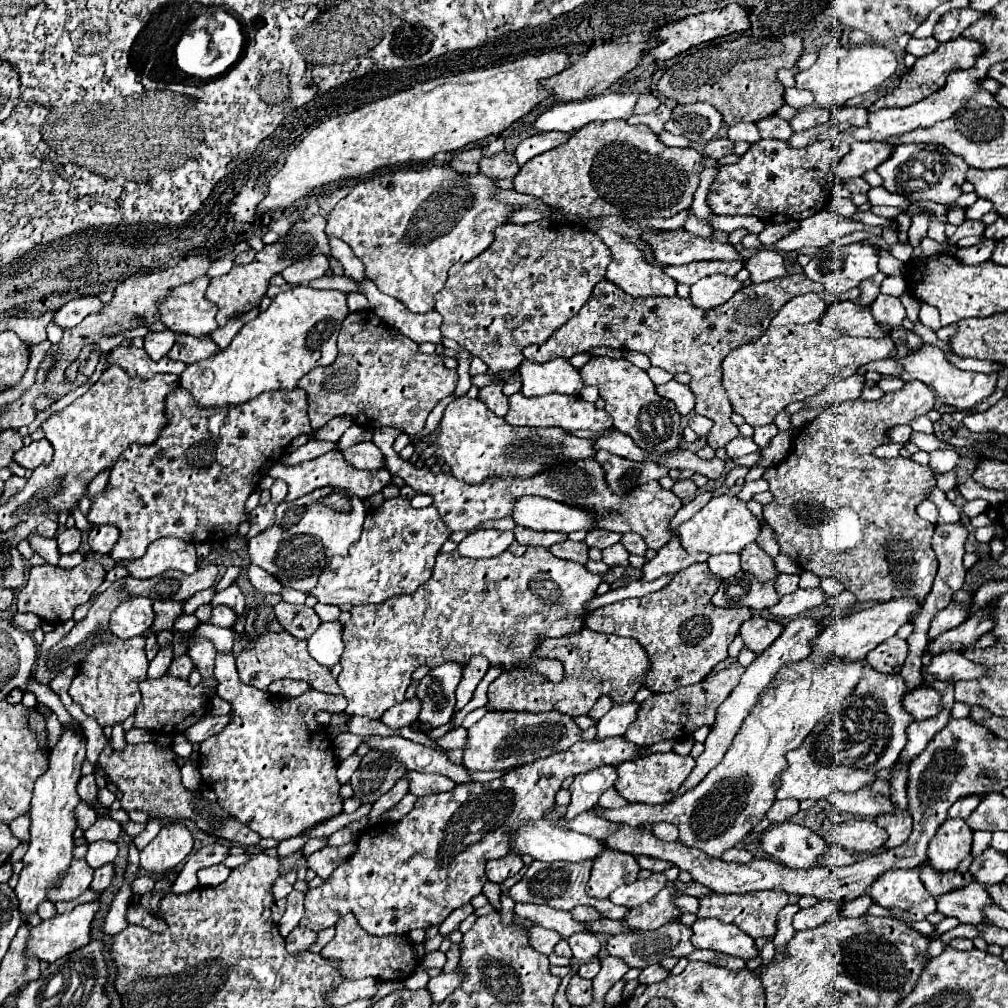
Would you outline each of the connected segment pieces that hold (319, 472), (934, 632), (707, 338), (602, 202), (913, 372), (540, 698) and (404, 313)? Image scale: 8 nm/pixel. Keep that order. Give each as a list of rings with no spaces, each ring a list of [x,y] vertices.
[[[335,448],[315,460],[307,460],[307,462],[301,462],[301,464],[295,464],[295,466],[285,466],[285,464],[275,464],[269,472],[267,472],[271,478],[279,478],[283,482],[287,482],[289,486],[289,494],[287,494],[287,500],[295,500],[307,492],[313,492],[315,488],[323,488],[323,486],[335,486],[335,488],[341,488],[341,490],[347,490],[355,496],[359,496],[361,500],[373,496],[373,494],[379,494],[385,486],[391,484],[391,472],[387,468],[381,468],[381,470],[359,470],[355,466],[351,466],[343,454]]]
[[[951,602],[947,608],[943,608],[933,620],[931,620],[931,628],[927,632],[929,640],[935,640],[939,634],[957,628],[959,624],[963,624],[967,620],[967,608],[959,606],[957,602]]]
[[[789,274],[785,278],[777,278],[771,282],[763,282],[763,284],[749,284],[743,286],[739,292],[735,292],[735,296],[725,302],[723,306],[711,308],[711,310],[701,310],[697,306],[693,306],[693,302],[689,298],[679,298],[679,296],[671,296],[671,298],[631,298],[629,294],[623,294],[623,290],[619,290],[619,286],[615,286],[613,282],[599,282],[591,294],[591,298],[585,302],[583,310],[579,310],[579,314],[575,314],[575,318],[571,318],[567,324],[563,324],[563,328],[555,330],[555,334],[539,346],[527,346],[523,350],[525,360],[529,362],[549,362],[553,358],[571,358],[579,352],[585,352],[593,346],[611,346],[611,348],[619,348],[619,350],[637,350],[649,356],[653,366],[659,366],[667,372],[687,372],[691,374],[691,390],[697,396],[697,404],[695,404],[695,412],[703,414],[707,418],[711,418],[715,422],[713,430],[707,434],[707,444],[711,448],[725,448],[727,442],[731,442],[733,438],[739,436],[739,428],[729,420],[733,414],[731,402],[727,398],[727,390],[723,390],[721,386],[721,376],[723,376],[723,368],[721,362],[723,358],[737,346],[753,342],[755,338],[761,338],[771,320],[775,318],[775,314],[779,312],[779,308],[799,296],[799,294],[807,294],[807,292],[823,292],[823,284],[817,284],[813,280],[809,280],[805,274]]]
[[[627,120],[591,122],[577,130],[565,146],[543,152],[521,166],[513,180],[513,188],[521,194],[531,194],[565,212],[565,220],[577,222],[579,218],[619,214],[629,218],[671,218],[681,210],[689,210],[693,194],[699,188],[699,174],[705,168],[705,158],[695,148],[669,148],[647,126],[631,126]]]
[[[923,344],[921,350],[909,354],[903,358],[903,374],[901,378],[905,382],[909,380],[921,380],[927,386],[933,388],[933,392],[937,392],[939,400],[947,406],[953,406],[957,410],[971,410],[975,408],[981,400],[989,398],[995,392],[995,384],[997,384],[997,374],[981,374],[981,372],[967,372],[967,370],[959,370],[957,366],[953,366],[943,350],[939,346],[931,346],[931,344]]]
[[[587,628],[581,634],[545,640],[537,648],[537,654],[559,658],[565,666],[565,678],[555,684],[531,670],[503,672],[497,680],[489,684],[489,692],[487,692],[489,702],[485,704],[487,710],[497,710],[497,712],[559,710],[569,716],[583,716],[593,708],[597,698],[603,694],[609,694],[615,704],[629,702],[635,696],[635,692],[641,688],[647,670],[651,670],[649,656],[647,652],[643,652],[643,646],[639,646],[637,640],[599,634]]]
[[[365,278],[355,284],[369,300],[371,310],[377,312],[379,318],[385,320],[389,326],[395,326],[401,334],[415,340],[417,344],[421,344],[421,342],[441,344],[441,338],[443,338],[441,328],[439,328],[441,316],[435,310],[431,310],[427,314],[413,314],[399,300],[383,294],[371,280]]]

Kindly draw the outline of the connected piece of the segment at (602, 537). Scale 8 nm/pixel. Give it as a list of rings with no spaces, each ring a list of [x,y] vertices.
[[[591,530],[585,538],[585,542],[591,546],[591,548],[599,548],[603,550],[605,546],[611,546],[611,544],[617,544],[621,540],[621,534],[617,532],[609,532],[609,530]]]

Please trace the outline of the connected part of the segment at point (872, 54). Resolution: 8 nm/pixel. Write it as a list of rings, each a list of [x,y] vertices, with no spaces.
[[[831,42],[827,48],[819,50],[817,62],[809,70],[799,72],[795,80],[797,88],[813,92],[817,106],[831,110],[837,106],[845,106],[845,102],[853,96],[861,96],[871,88],[881,86],[895,74],[895,68],[897,68],[897,56],[881,44],[861,44],[845,48],[837,42]]]

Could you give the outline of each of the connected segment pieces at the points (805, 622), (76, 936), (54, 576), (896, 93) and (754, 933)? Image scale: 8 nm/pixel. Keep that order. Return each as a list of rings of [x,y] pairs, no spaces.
[[[797,618],[797,620],[791,620],[791,622],[785,626],[783,634],[777,638],[777,642],[773,642],[763,654],[759,654],[759,656],[747,666],[747,670],[745,670],[745,674],[741,676],[741,682],[737,684],[737,688],[735,688],[735,690],[729,694],[729,698],[719,706],[715,724],[713,724],[713,728],[709,730],[709,736],[707,736],[707,740],[705,740],[705,750],[703,750],[703,754],[697,758],[697,766],[693,768],[693,772],[687,776],[687,780],[683,782],[683,786],[677,790],[677,794],[675,794],[673,798],[677,798],[677,796],[685,794],[687,790],[695,788],[695,786],[709,774],[709,770],[715,768],[715,766],[723,760],[723,756],[725,756],[727,748],[731,746],[735,734],[739,732],[743,720],[745,720],[745,718],[751,714],[751,710],[755,708],[755,702],[759,700],[759,694],[761,694],[763,690],[767,690],[767,686],[775,680],[775,676],[779,674],[779,670],[781,670],[783,666],[801,662],[803,658],[807,658],[807,656],[811,654],[809,642],[811,642],[811,638],[815,638],[819,632],[821,632],[821,628],[819,628],[819,626],[815,624],[815,620],[811,620],[811,618]]]
[[[95,900],[95,902],[79,904],[67,914],[55,914],[53,918],[43,920],[39,926],[31,928],[27,954],[29,956],[37,956],[39,960],[45,960],[45,962],[55,962],[61,956],[65,956],[65,954],[89,944],[91,942],[91,924],[93,924],[95,916],[99,914],[99,910],[101,910],[101,902]]]
[[[85,560],[79,566],[71,570],[63,570],[59,566],[43,564],[43,566],[33,566],[29,570],[29,580],[17,594],[17,610],[19,612],[33,612],[41,620],[51,622],[51,624],[61,624],[73,616],[73,610],[79,604],[85,604],[93,592],[103,584],[105,580],[105,568],[99,562]]]
[[[955,38],[947,44],[941,44],[935,52],[927,54],[927,56],[921,56],[917,58],[917,62],[913,64],[913,68],[901,78],[899,86],[893,90],[893,92],[887,92],[885,96],[881,96],[875,104],[871,104],[869,112],[875,112],[879,108],[903,108],[903,106],[911,106],[911,104],[917,104],[919,100],[927,98],[929,94],[933,94],[935,90],[939,90],[943,84],[945,84],[945,78],[951,70],[959,70],[959,68],[969,68],[975,64],[975,58],[977,54],[981,52],[983,48],[979,46],[979,42],[971,42],[967,38]]]
[[[765,890],[765,892],[749,892],[749,894],[711,894],[701,898],[701,908],[697,912],[697,918],[719,918],[723,922],[737,924],[745,934],[749,934],[753,940],[761,936],[773,936],[775,930],[775,920],[777,912],[787,904],[787,894],[781,890]]]

